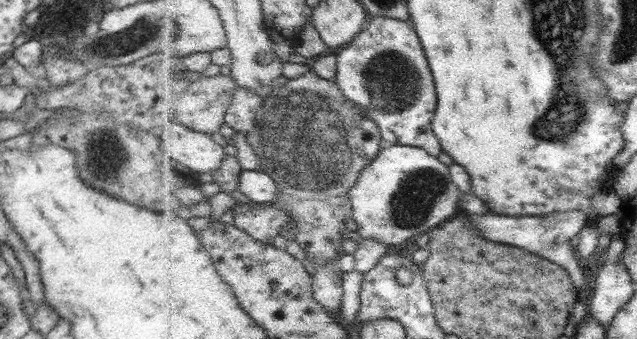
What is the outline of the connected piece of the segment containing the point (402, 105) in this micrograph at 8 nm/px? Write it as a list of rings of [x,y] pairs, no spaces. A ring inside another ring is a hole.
[[[371,17],[360,36],[339,54],[339,72],[336,82],[346,98],[360,106],[381,127],[383,138],[393,145],[412,145],[426,149],[435,157],[445,153],[441,138],[433,128],[439,107],[439,92],[435,73],[426,53],[425,45],[413,23],[391,17]]]

